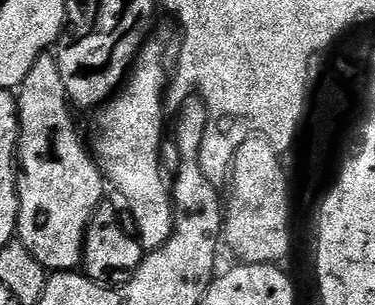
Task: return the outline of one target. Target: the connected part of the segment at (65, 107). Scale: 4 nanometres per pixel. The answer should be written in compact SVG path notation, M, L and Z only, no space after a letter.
M46 52L31 64L31 72L19 87L17 108L21 120L21 135L17 137L17 213L16 237L45 266L49 272L73 272L81 266L85 248L85 233L91 216L101 207L106 197L107 182L103 177L96 157L90 147L81 139L77 130L69 127L70 103L67 101L63 76L59 76L56 53Z

